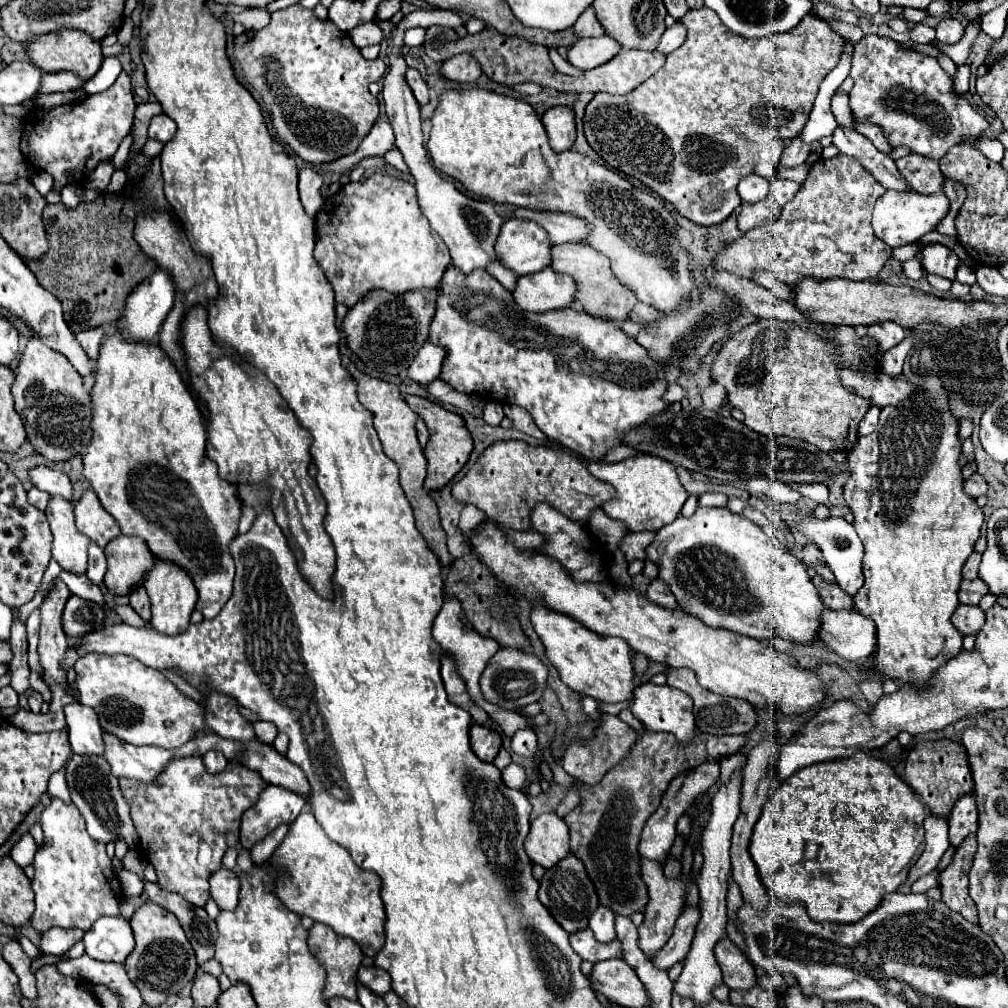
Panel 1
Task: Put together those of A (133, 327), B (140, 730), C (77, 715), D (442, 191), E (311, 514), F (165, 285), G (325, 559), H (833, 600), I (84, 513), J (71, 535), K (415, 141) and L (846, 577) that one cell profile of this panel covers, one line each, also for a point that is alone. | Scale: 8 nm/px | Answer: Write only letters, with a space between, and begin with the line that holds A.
A F
B
C
D K
E G
H
I
J
L

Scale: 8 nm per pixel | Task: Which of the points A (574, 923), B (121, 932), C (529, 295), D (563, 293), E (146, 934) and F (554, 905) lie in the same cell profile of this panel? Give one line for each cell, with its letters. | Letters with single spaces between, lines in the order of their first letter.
A F
B
C D
E

